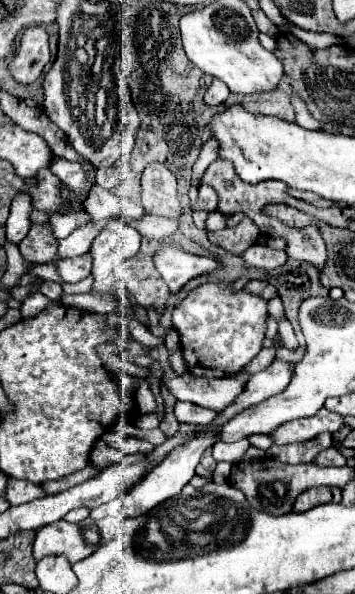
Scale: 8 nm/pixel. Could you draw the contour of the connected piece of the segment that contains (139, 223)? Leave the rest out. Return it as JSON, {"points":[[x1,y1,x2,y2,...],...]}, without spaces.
{"points":[[144,214,138,220,136,218,128,218,128,216,122,216,122,220,126,224,130,224,132,228,136,228,142,236,148,236,152,240,164,240,164,238,172,236,174,230,178,228,178,222,176,220,172,220,172,218,160,218,160,216,150,216,150,214]]}

